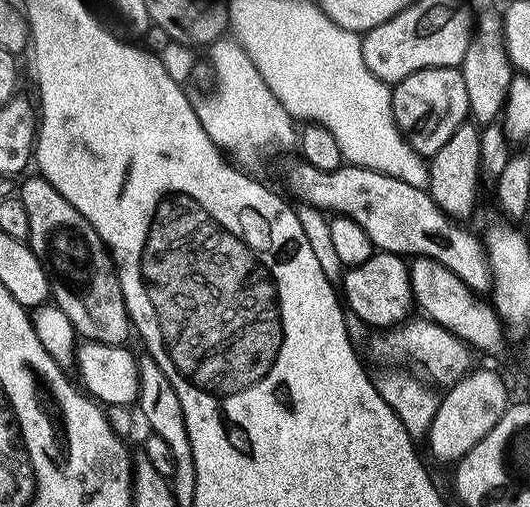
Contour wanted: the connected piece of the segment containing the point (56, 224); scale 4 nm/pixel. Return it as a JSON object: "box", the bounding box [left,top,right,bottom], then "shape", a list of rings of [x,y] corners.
{"box":[18,187,134,346],"shape":[[[43,187],[35,188],[25,188],[18,204],[20,210],[26,215],[29,224],[35,230],[36,228],[44,229],[42,265],[54,282],[54,304],[57,311],[63,315],[66,323],[70,323],[70,327],[74,327],[74,335],[78,335],[80,345],[98,343],[131,346],[134,341],[134,334],[130,327],[130,319],[126,315],[122,291],[116,278],[116,268],[108,253],[108,248],[97,239],[92,228],[65,201],[58,199],[58,195],[54,195],[49,189]]]}

